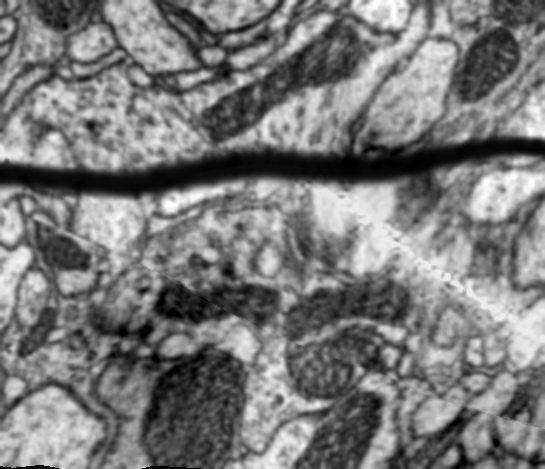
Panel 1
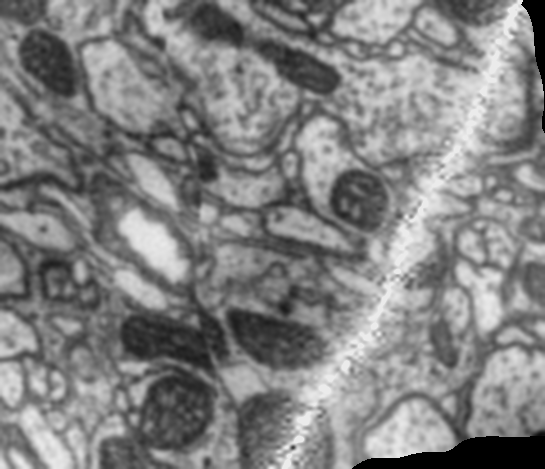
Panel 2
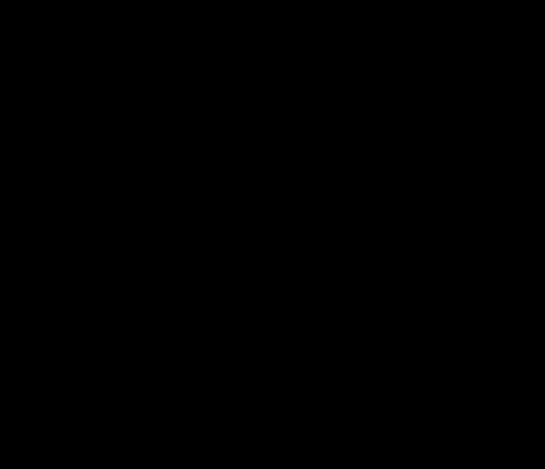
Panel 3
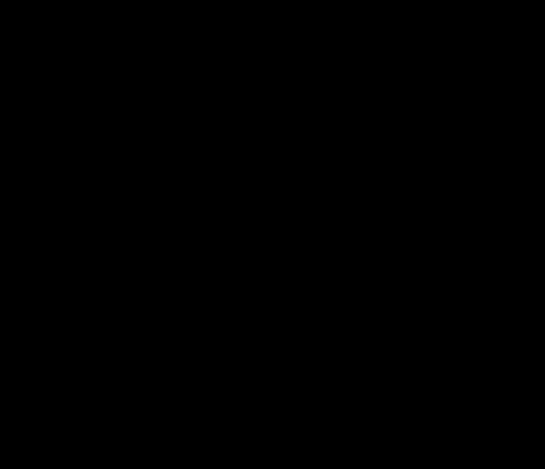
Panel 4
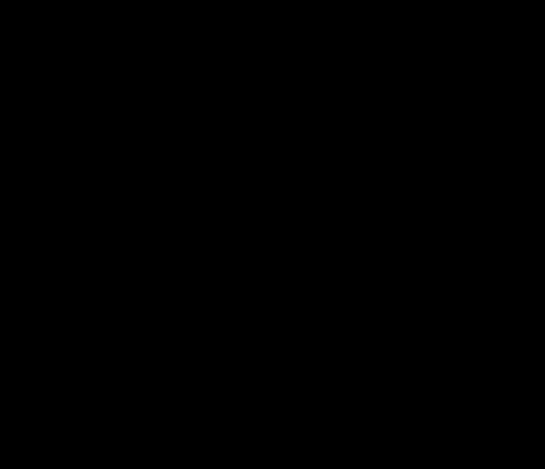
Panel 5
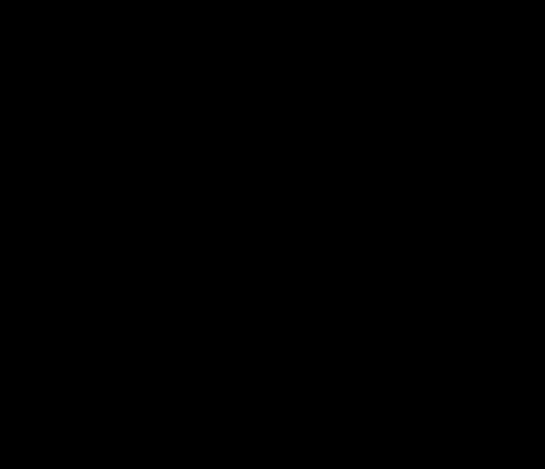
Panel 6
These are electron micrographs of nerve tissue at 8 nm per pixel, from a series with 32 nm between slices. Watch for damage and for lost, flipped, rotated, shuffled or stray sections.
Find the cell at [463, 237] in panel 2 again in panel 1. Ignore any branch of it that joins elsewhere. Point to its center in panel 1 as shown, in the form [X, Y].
[10, 220]

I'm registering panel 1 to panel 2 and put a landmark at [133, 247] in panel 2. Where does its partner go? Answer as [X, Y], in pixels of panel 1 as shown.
[394, 208]

